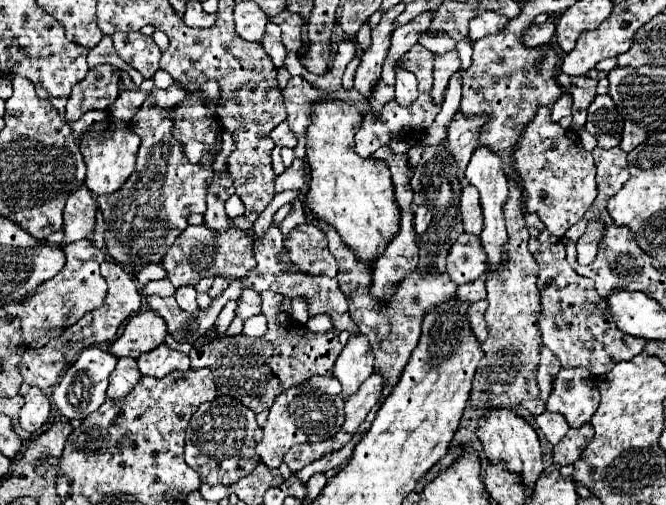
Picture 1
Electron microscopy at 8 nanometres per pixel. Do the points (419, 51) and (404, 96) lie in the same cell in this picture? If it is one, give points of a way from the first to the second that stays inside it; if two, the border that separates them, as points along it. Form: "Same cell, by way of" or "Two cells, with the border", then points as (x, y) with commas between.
Two cells, with the border (401, 60), (402, 67), (405, 67), (406, 71), (412, 72), (416, 76), (418, 82), (418, 89), (420, 93)

